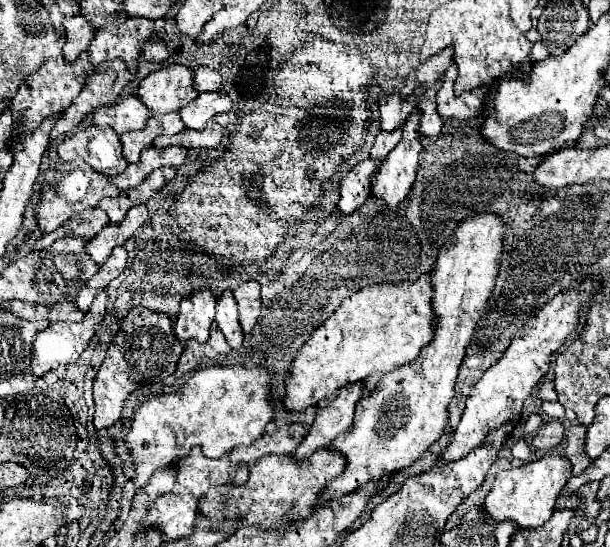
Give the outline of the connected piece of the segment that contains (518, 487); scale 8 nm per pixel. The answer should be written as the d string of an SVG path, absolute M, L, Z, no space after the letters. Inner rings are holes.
M550 451L544 457L540 457L538 461L530 461L516 469L498 473L492 483L492 491L486 497L484 507L492 515L494 521L512 519L512 521L516 521L518 529L540 527L552 517L556 499L570 477L572 477L572 463L566 457L566 453Z

